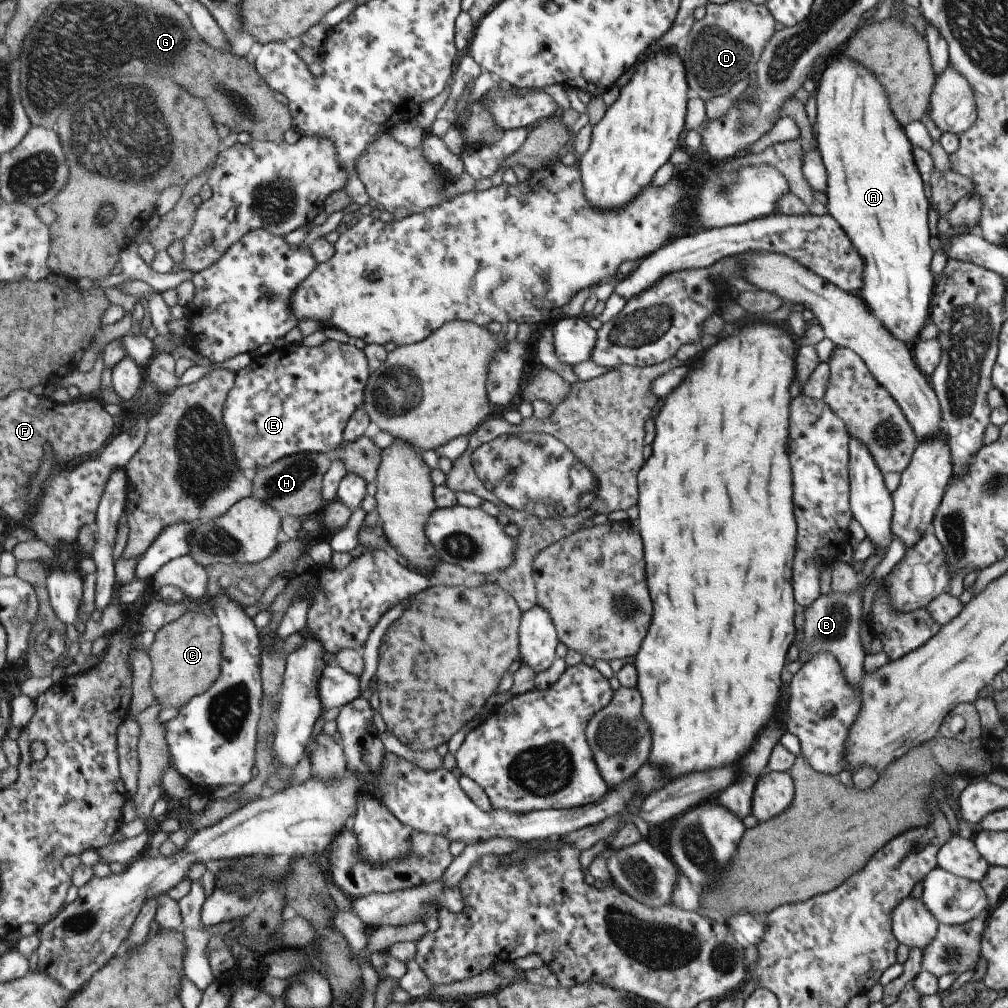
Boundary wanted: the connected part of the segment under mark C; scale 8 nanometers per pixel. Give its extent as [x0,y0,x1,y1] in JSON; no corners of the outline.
[149,602,223,708]

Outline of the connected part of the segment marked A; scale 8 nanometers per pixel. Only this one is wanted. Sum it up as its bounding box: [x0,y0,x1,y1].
[812,56,934,348]

